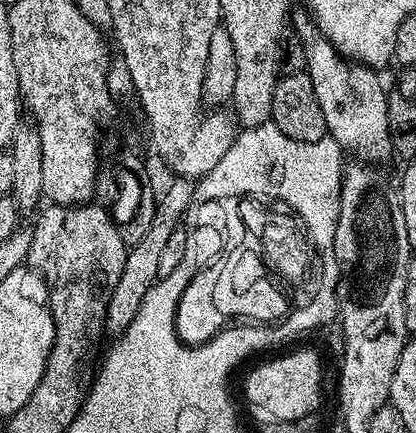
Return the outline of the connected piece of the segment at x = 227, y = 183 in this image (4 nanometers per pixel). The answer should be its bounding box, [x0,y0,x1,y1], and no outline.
[193,123,343,249]

